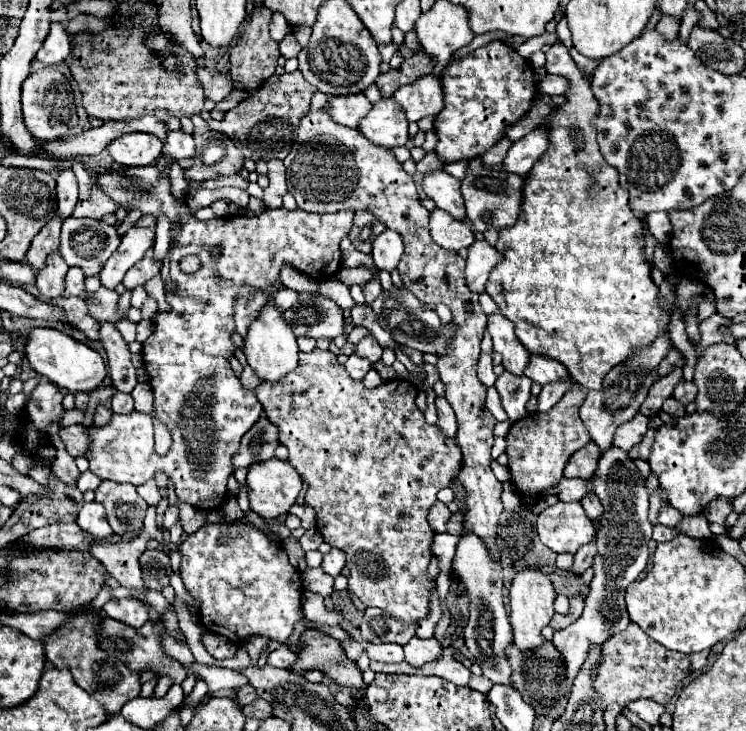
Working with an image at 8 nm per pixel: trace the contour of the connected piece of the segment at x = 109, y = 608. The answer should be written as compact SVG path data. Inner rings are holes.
M126 597L126 599L110 599L104 605L104 613L110 619L122 621L134 629L142 627L148 621L148 607L140 601L136 601L134 597Z

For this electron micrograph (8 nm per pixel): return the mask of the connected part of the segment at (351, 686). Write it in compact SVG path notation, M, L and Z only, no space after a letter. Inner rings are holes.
M314 629L304 631L302 639L302 653L298 655L296 665L292 667L294 673L304 675L306 669L320 669L326 677L334 679L342 689L348 689L352 695L364 693L362 673L356 663L348 661L340 649L340 643L328 635L322 635Z

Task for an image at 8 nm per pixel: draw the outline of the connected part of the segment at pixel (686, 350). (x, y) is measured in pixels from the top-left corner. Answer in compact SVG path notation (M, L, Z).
M676 305L674 309L674 315L672 315L672 321L670 321L670 327L668 327L668 333L672 337L672 343L676 349L680 349L686 357L686 363L683 367L683 378L686 381L693 381L693 371L696 365L696 351L694 351L694 345L688 341L686 337L686 331L684 331L684 321L680 317L680 309Z

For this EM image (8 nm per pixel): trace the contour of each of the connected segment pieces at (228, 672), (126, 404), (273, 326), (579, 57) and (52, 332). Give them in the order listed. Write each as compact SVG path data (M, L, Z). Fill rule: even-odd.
M198 661L192 663L192 671L198 679L204 679L210 687L210 693L218 691L218 689L236 689L240 685L246 685L248 679L232 669L224 669L224 667L210 667L210 665L202 665Z
M116 391L114 397L112 397L112 409L114 409L114 413L132 413L134 411L132 395Z
M282 289L276 293L276 297L272 297L272 301L268 301L262 311L258 313L258 317L252 321L252 325L248 327L248 335L244 339L244 355L248 359L248 365L256 371L256 375L262 381L280 381L286 373L290 373L294 369L294 365L298 365L298 345L296 345L296 335L292 333L292 327L284 321L284 311L288 307L292 307L298 301L296 291L292 289Z
M572 47L572 59L576 61L576 65L578 65L586 75L592 75L592 71L594 71L594 69L596 69L596 65L598 65L596 61L590 61L590 59L588 59L588 57L584 57L582 53L578 53L574 47Z
M32 329L26 343L26 359L38 375L50 379L50 383L68 389L70 393L90 393L94 391L106 377L106 365L100 353L90 349L88 345L72 339L70 335L58 329Z

